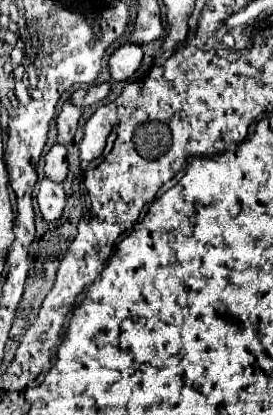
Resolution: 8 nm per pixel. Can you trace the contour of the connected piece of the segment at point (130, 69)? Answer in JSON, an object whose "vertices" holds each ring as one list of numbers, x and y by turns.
{"vertices":[[122,45,108,59,108,71,112,81,126,81,134,75,142,61,142,49,138,45]]}

